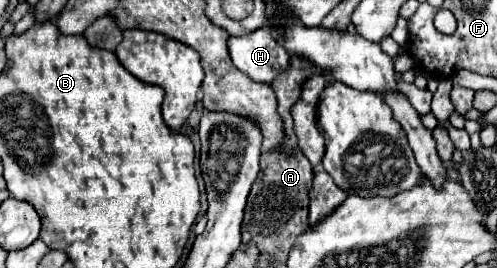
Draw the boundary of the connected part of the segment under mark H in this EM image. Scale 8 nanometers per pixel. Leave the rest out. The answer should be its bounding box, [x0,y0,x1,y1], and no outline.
[229,27,291,83]

